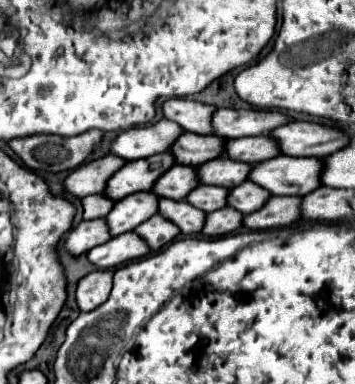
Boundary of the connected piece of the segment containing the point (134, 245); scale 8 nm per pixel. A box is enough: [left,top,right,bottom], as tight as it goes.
[86,233,150,269]

